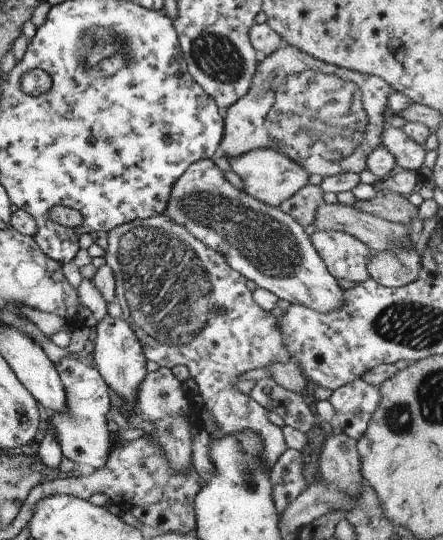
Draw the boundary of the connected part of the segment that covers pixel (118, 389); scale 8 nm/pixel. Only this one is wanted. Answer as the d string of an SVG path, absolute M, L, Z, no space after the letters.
M105 316L101 322L95 325L94 349L92 360L95 362L95 370L101 375L103 382L123 401L123 408L117 407L119 413L125 416L133 416L133 404L137 396L137 386L145 378L145 356L141 345L129 324L121 318Z

